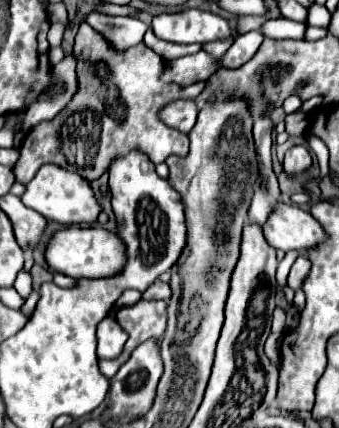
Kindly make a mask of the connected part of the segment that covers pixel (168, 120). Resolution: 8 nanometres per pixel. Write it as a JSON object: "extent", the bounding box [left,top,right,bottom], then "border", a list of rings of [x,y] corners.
{"extent":[159,100,195,134],"border":[[[175,100],[161,110],[159,118],[167,126],[187,134],[195,126],[195,104],[189,100]]]}

